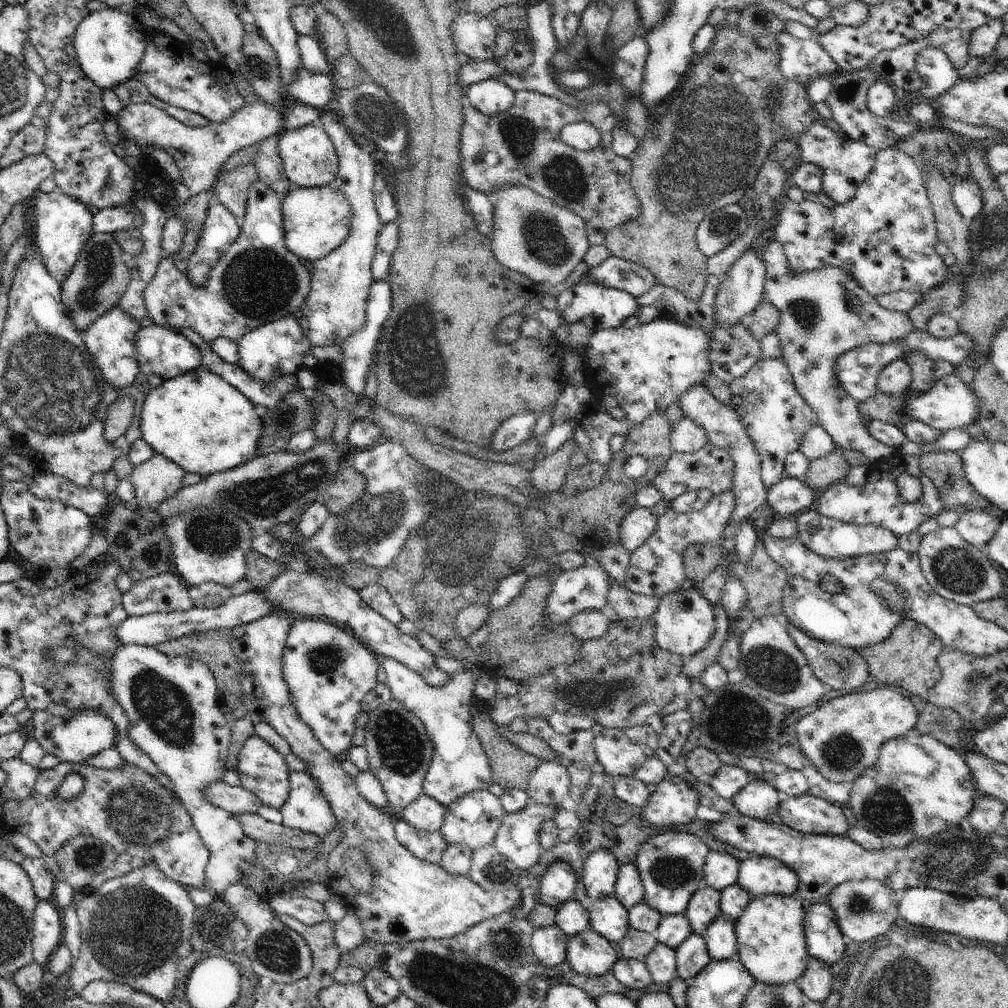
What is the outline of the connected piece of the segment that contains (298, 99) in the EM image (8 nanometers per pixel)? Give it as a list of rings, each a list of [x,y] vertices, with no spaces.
[[[303,66],[299,69],[299,79],[291,85],[287,85],[286,90],[287,92],[283,96],[290,106],[294,103],[302,103],[323,110],[336,94],[332,76],[312,75]]]

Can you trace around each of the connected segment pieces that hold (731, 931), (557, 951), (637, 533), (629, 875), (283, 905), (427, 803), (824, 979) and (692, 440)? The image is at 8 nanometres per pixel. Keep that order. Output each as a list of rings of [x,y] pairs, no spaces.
[[[718,916],[705,930],[704,940],[708,947],[709,955],[714,961],[735,958],[737,954],[737,936],[735,921]]]
[[[554,922],[547,927],[538,927],[531,936],[533,957],[547,967],[558,966],[567,960],[569,936]]]
[[[636,505],[619,526],[619,541],[622,548],[632,552],[656,530],[657,516],[648,507]]]
[[[628,863],[619,868],[614,896],[627,908],[634,906],[644,898],[645,888],[635,863]]]
[[[304,896],[291,899],[287,902],[277,900],[274,906],[278,915],[293,916],[301,923],[310,926],[330,920],[323,903]]]
[[[422,794],[404,809],[400,820],[409,822],[417,830],[432,832],[443,825],[446,809],[435,798]]]
[[[809,957],[800,988],[810,1000],[824,1002],[830,996],[830,986],[832,986],[832,973],[830,965],[819,958]]]
[[[681,417],[673,425],[671,434],[671,450],[683,453],[693,453],[702,448],[709,440],[705,428],[690,417]]]

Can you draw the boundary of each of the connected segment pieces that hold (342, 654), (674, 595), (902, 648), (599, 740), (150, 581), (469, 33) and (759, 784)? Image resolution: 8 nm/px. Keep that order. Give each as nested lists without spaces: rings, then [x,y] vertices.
[[[306,617],[291,623],[283,650],[283,673],[291,699],[302,721],[312,729],[320,744],[334,756],[344,758],[353,747],[357,717],[362,712],[362,698],[378,684],[377,670],[381,665],[370,647],[361,643],[346,627],[324,618]]]
[[[678,589],[665,594],[658,601],[651,621],[655,628],[657,645],[682,656],[700,652],[714,636],[714,626],[716,626],[712,603],[694,589]]]
[[[904,619],[882,642],[859,649],[867,660],[867,669],[878,685],[891,685],[908,689],[912,694],[927,700],[929,692],[941,681],[942,672],[937,663],[938,655],[944,650],[942,641],[927,626],[912,619]]]
[[[603,724],[592,725],[595,739],[595,753],[597,761],[604,766],[609,776],[628,777],[636,772],[650,757],[656,756],[656,749],[659,747],[659,734],[650,725],[636,725],[636,728],[626,730],[612,730]]]
[[[173,570],[135,582],[127,593],[123,593],[122,600],[129,616],[187,611],[194,607],[188,586]]]
[[[480,13],[456,17],[452,30],[457,52],[464,52],[471,60],[478,62],[495,58],[497,26],[489,17]]]
[[[753,776],[733,799],[742,815],[764,821],[776,818],[778,807],[785,798],[786,795],[776,790],[768,780]]]

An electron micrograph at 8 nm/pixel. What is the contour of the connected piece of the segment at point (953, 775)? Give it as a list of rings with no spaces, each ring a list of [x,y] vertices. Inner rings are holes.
[[[920,734],[902,735],[882,744],[877,761],[853,780],[851,791],[848,806],[854,818],[862,822],[863,828],[872,830],[888,848],[903,847],[914,839],[930,838],[950,827],[965,825],[975,798],[982,796],[963,756],[930,735]]]

